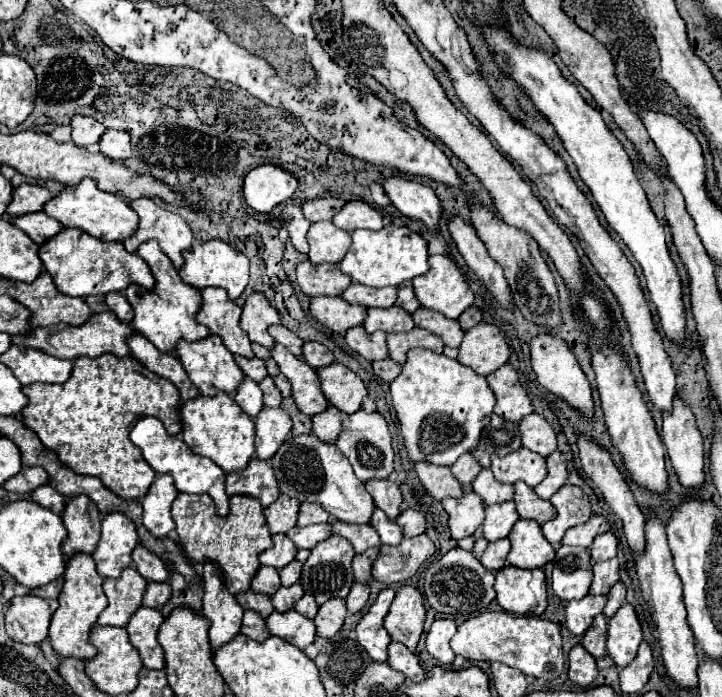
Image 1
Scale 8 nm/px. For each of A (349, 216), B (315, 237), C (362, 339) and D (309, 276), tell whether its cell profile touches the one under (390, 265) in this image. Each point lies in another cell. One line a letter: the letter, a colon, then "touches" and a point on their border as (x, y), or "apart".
A: touches (368, 229)
B: touches (348, 249)
C: apart
D: touches (344, 273)

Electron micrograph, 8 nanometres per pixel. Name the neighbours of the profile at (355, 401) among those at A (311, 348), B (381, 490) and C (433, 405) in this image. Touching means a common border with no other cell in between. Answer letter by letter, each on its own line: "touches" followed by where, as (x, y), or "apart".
A: touches (325, 365)
B: apart
C: apart

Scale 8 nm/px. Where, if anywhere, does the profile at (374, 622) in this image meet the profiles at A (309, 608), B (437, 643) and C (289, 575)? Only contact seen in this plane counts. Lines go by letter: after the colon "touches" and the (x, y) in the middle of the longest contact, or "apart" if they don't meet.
A: apart
B: apart
C: apart

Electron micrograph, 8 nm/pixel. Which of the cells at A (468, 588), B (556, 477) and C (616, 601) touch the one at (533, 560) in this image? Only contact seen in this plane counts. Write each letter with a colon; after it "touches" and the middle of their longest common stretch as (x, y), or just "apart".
A: apart
B: apart
C: apart

